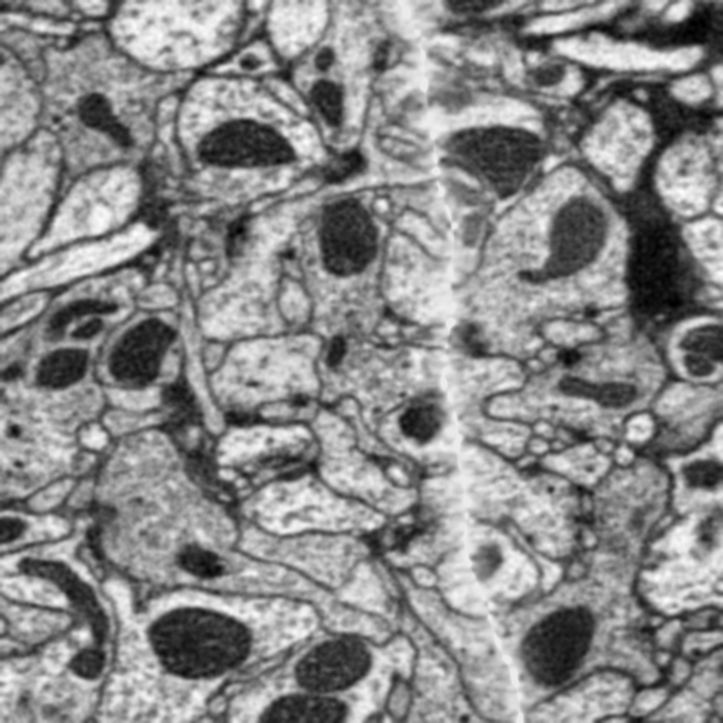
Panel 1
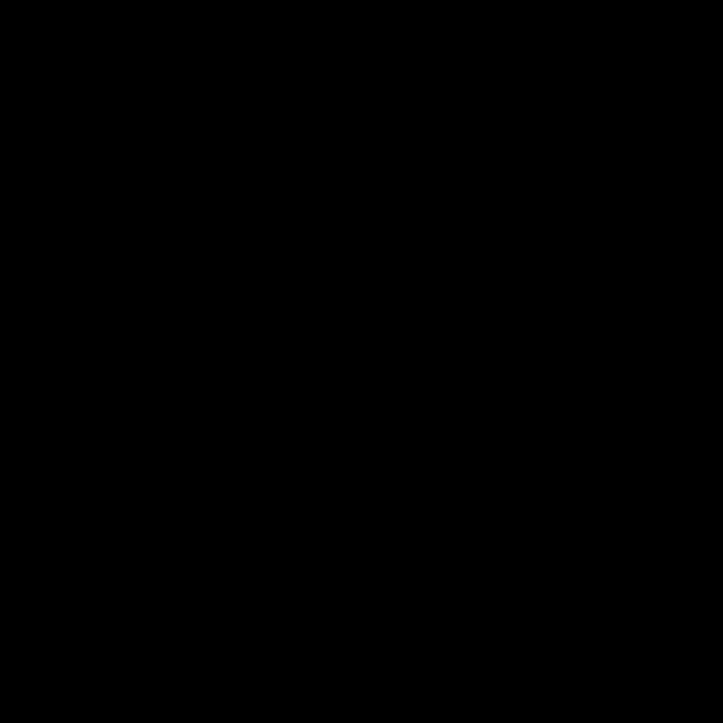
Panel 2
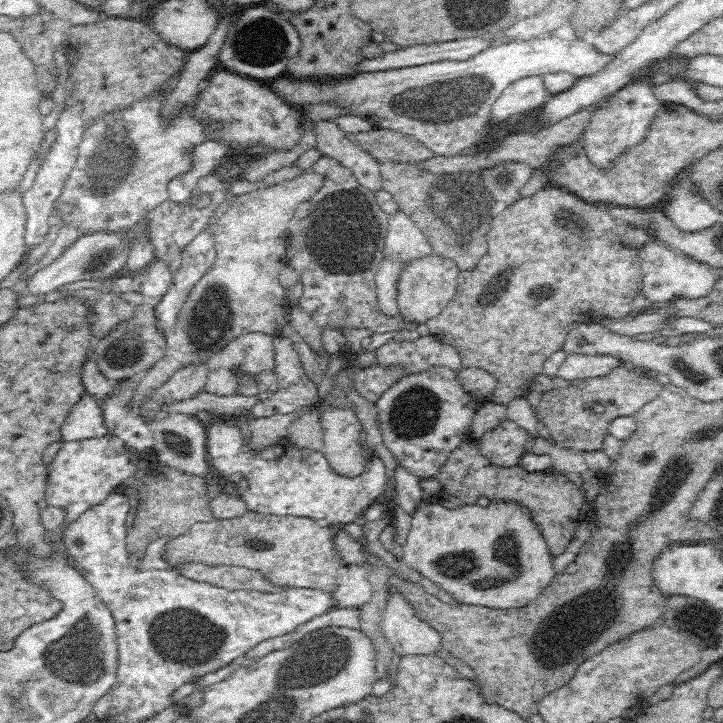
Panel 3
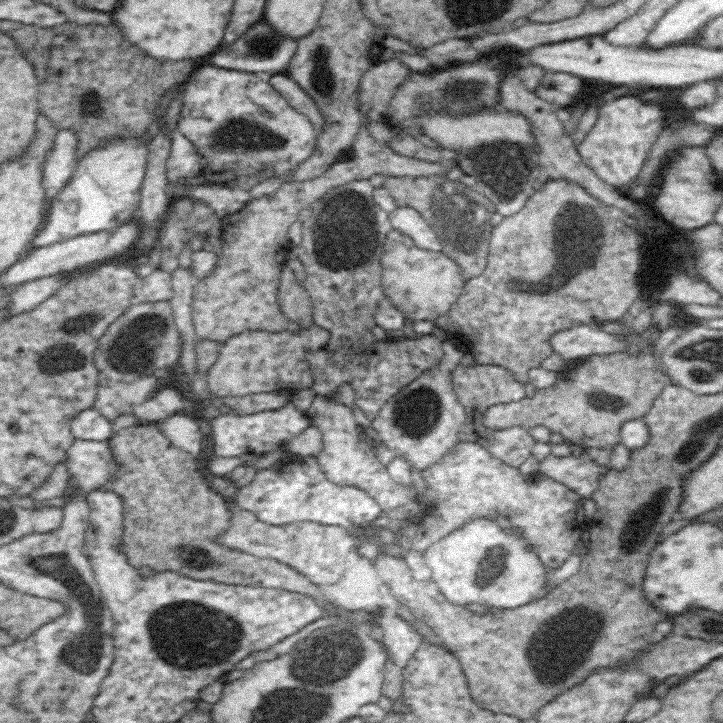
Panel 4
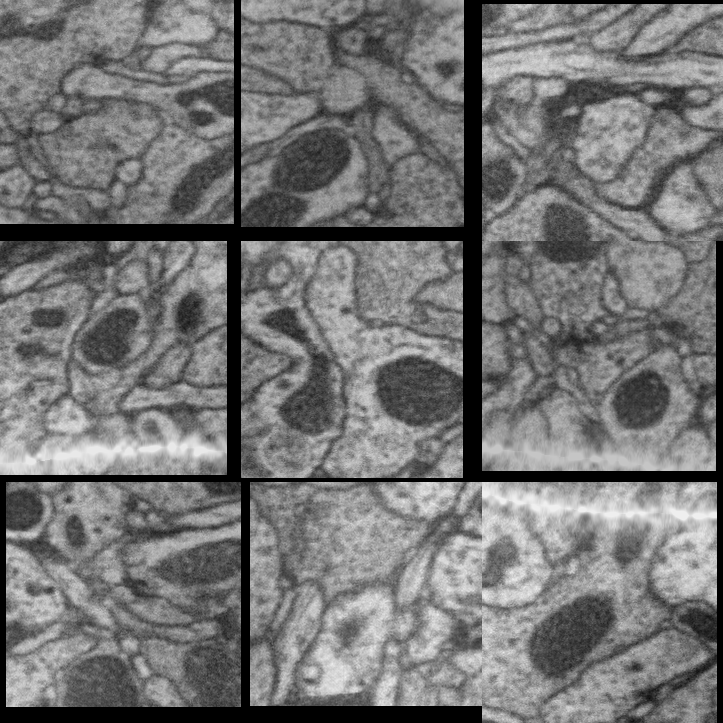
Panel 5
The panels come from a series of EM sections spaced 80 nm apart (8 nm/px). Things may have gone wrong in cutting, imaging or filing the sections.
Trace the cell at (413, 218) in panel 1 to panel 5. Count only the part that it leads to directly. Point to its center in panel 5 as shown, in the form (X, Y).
(162, 694)

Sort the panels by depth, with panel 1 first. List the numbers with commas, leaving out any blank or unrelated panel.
1, 4, 5, 3

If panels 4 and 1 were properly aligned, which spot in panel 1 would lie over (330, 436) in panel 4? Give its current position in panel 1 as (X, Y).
(331, 444)

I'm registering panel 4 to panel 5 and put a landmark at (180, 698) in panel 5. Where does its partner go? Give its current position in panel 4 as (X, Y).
(424, 232)

